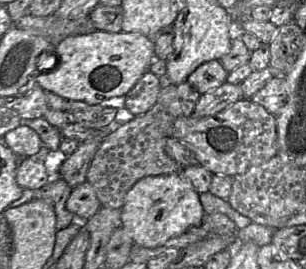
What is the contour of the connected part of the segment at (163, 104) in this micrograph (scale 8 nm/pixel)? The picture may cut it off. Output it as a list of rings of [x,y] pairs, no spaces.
[[[185,81],[179,84],[162,82],[155,105],[142,115],[121,125],[101,142],[86,175],[103,207],[121,209],[124,198],[132,186],[146,176],[179,173],[182,167],[164,150],[164,138],[171,137],[174,121],[188,117],[201,97],[197,90]]]

